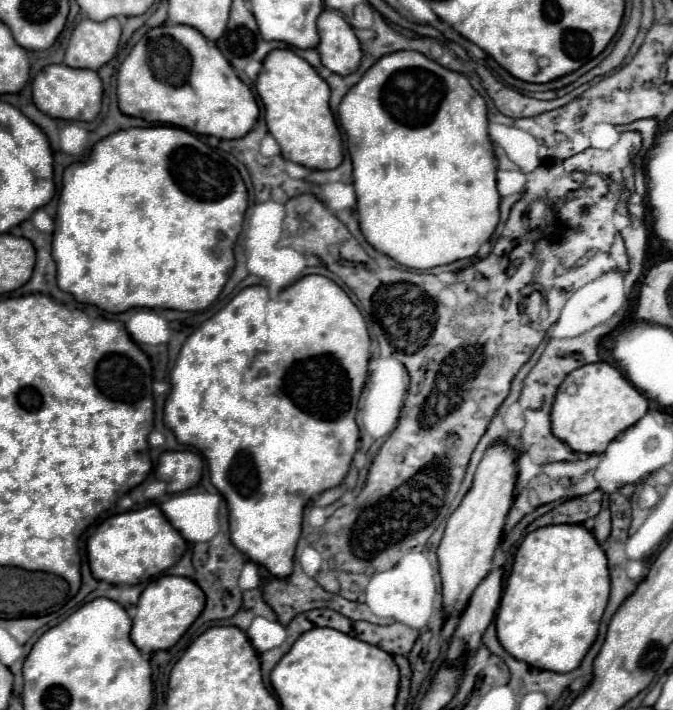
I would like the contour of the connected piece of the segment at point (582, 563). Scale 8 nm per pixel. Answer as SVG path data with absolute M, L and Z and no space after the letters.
M546 525L524 537L496 615L500 645L516 659L546 671L574 671L592 647L610 597L608 559L584 525Z

